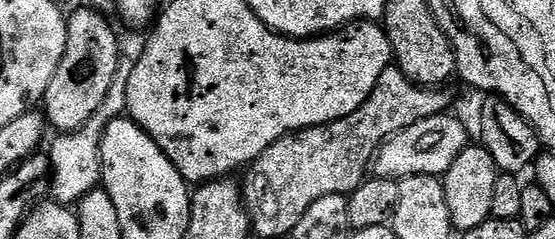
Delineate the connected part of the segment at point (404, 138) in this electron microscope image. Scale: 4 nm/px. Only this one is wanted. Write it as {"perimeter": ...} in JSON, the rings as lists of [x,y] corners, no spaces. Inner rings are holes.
{"perimeter":[[[450,114],[436,115],[417,121],[382,143],[374,160],[373,171],[378,178],[402,180],[409,176],[444,176],[463,148],[469,145],[465,127]]]}

